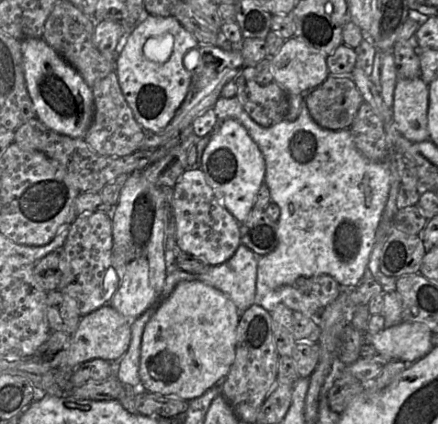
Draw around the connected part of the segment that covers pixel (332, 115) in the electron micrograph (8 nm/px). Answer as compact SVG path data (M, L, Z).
M329 74L319 86L304 95L312 119L319 126L331 130L349 129L363 101L351 74Z

